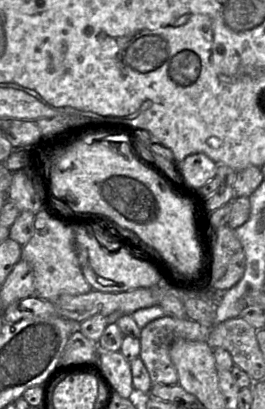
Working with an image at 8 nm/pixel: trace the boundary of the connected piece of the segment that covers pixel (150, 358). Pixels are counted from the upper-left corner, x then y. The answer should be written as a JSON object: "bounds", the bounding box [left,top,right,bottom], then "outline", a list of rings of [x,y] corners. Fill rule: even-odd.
{"bounds":[139,315,211,385],"outline":[[[164,315],[149,322],[141,329],[139,357],[145,364],[152,384],[175,385],[179,383],[177,370],[170,358],[170,348],[177,340],[208,341],[208,332],[211,327],[189,318],[176,318]]]}

